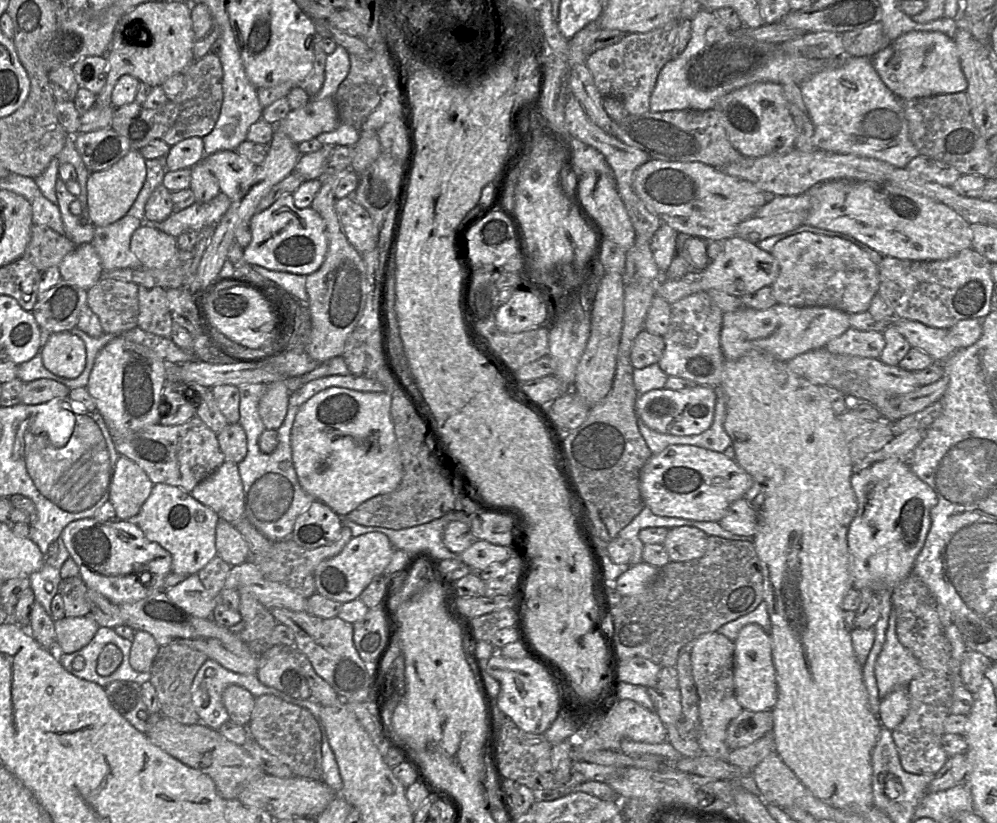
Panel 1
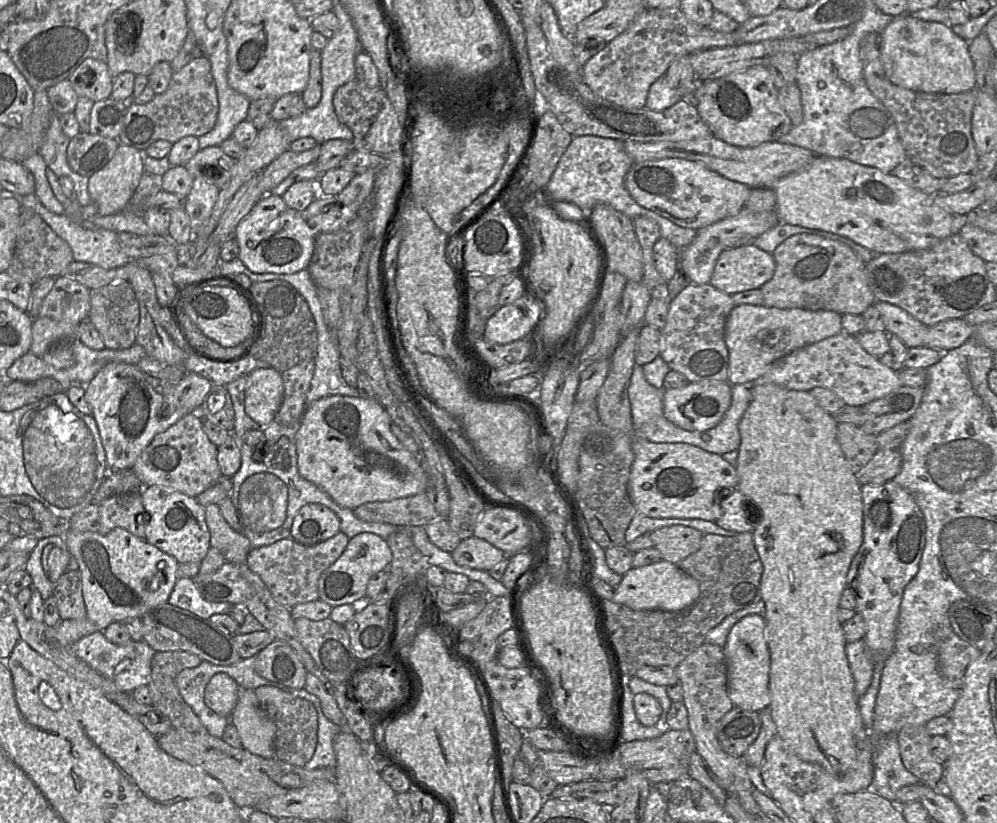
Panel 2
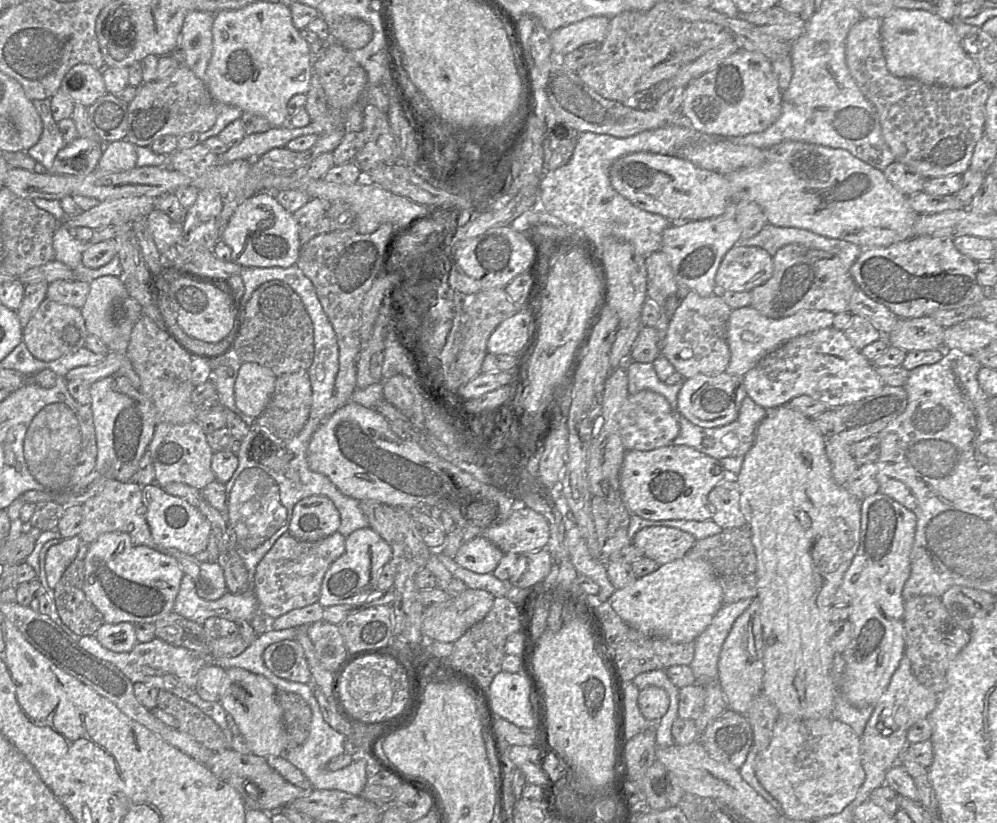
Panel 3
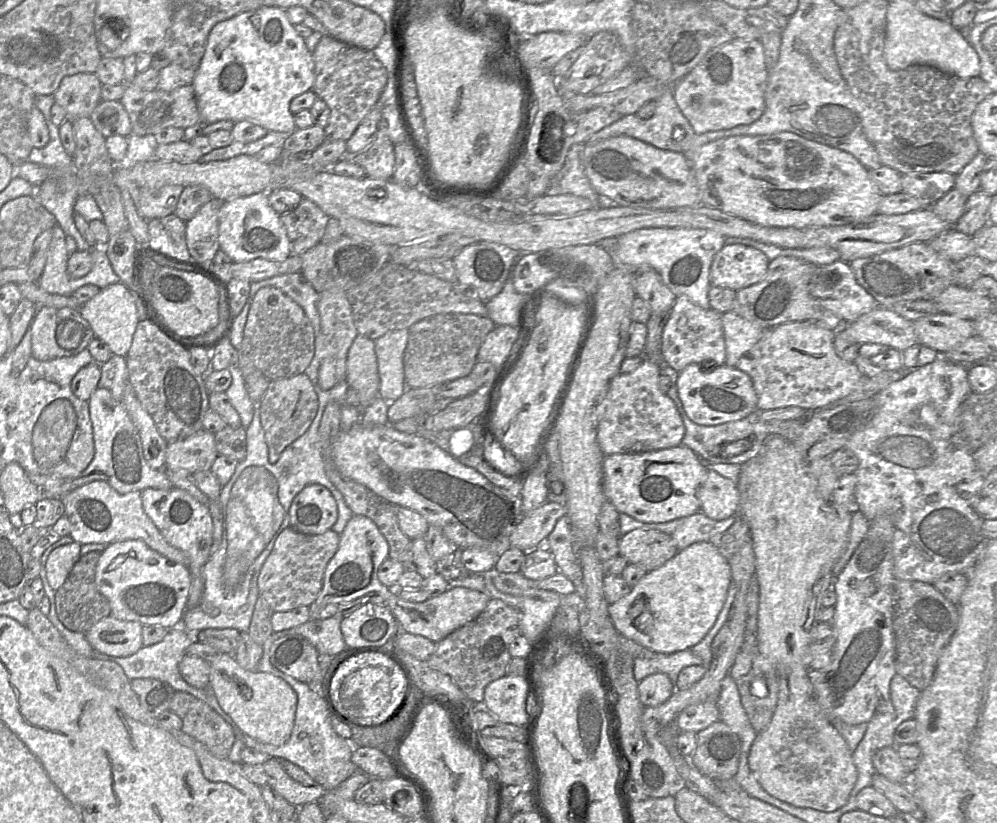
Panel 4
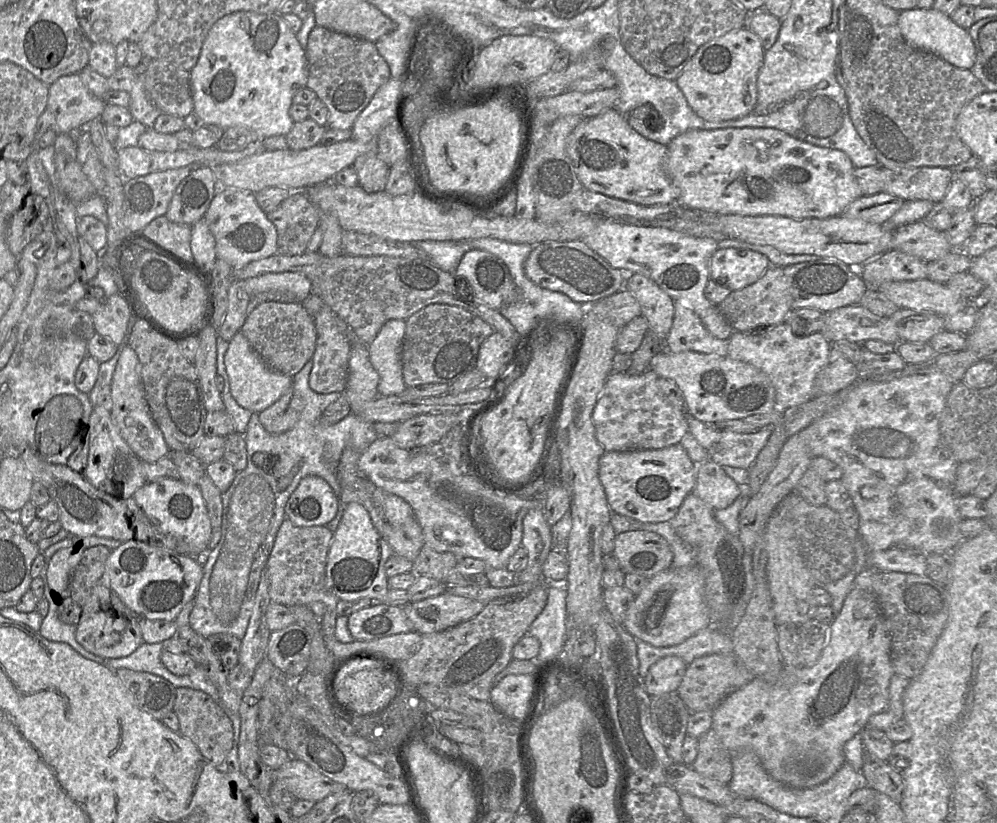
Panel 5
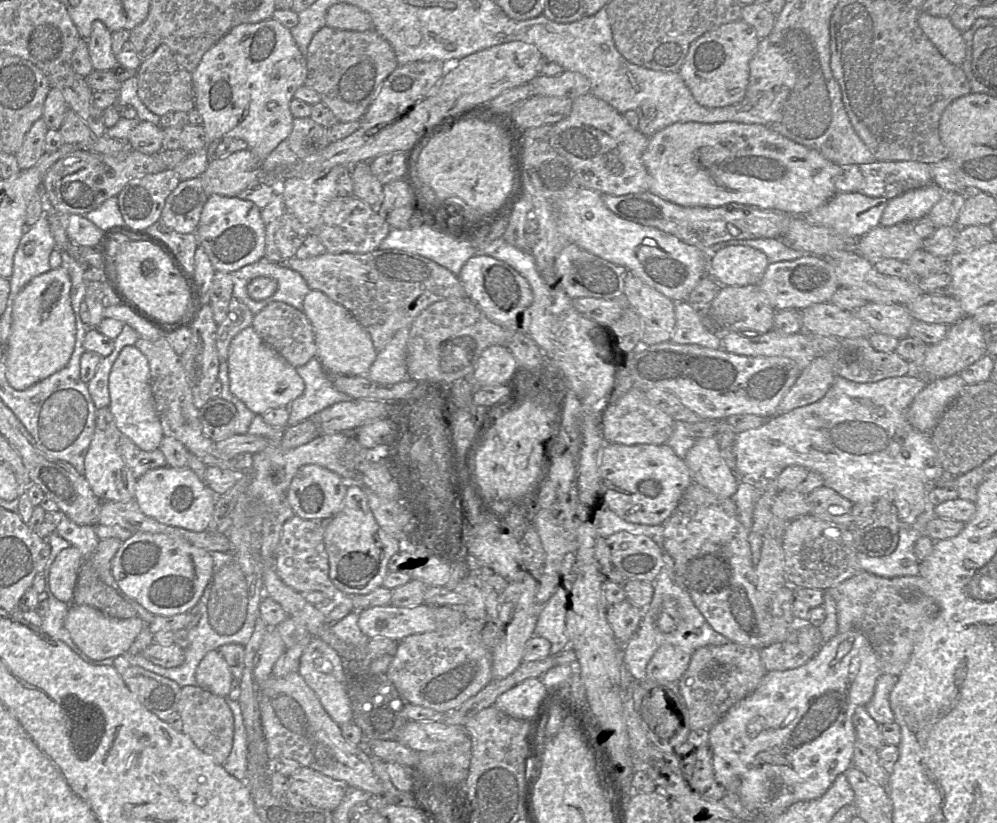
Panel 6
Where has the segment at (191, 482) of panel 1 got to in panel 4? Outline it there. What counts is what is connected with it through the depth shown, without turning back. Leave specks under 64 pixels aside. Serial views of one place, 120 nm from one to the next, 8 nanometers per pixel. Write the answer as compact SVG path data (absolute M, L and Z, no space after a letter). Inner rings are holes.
M202 429L185 439L168 443L165 467L185 470L192 475L210 470L218 455L214 434Z

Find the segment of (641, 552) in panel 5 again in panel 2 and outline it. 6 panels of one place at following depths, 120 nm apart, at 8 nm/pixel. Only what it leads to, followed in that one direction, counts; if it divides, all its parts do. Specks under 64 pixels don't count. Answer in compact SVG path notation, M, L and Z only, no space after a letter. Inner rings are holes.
M671 525L652 531L650 538L663 560L677 564L699 549L703 535L695 528Z

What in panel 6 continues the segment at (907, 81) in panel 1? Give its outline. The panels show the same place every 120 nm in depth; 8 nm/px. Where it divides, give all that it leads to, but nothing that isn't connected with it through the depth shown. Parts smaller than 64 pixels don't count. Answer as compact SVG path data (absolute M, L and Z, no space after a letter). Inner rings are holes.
M920 11L917 18L920 28L938 51L952 64L961 65L966 56L962 33L949 17L932 16Z

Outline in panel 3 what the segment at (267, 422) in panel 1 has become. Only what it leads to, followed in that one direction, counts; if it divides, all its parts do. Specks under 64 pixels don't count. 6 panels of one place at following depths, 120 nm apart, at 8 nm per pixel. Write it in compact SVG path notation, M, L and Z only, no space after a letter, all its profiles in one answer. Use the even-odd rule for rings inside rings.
M242 363L235 382L234 393L238 409L257 419L268 405L277 376L257 363Z

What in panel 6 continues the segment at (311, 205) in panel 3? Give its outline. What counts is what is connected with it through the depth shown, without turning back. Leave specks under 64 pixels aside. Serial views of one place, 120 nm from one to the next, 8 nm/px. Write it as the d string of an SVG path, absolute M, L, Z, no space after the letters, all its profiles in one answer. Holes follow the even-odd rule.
M280 193L261 209L265 226L264 258L282 262L295 254L310 231L286 207Z

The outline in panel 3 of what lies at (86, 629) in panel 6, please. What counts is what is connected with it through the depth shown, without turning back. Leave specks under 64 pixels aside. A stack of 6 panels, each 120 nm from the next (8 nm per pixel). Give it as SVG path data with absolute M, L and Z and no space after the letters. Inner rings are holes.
M103 623L94 635L99 643L116 653L131 651L138 643L133 623Z

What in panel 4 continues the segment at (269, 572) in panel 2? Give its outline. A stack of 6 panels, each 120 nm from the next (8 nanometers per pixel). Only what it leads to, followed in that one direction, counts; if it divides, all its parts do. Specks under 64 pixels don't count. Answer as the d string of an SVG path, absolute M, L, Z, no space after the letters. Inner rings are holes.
M291 526L281 531L258 576L258 591L273 612L310 606L318 597L324 572L339 545L339 534L328 530L320 535L303 534Z

